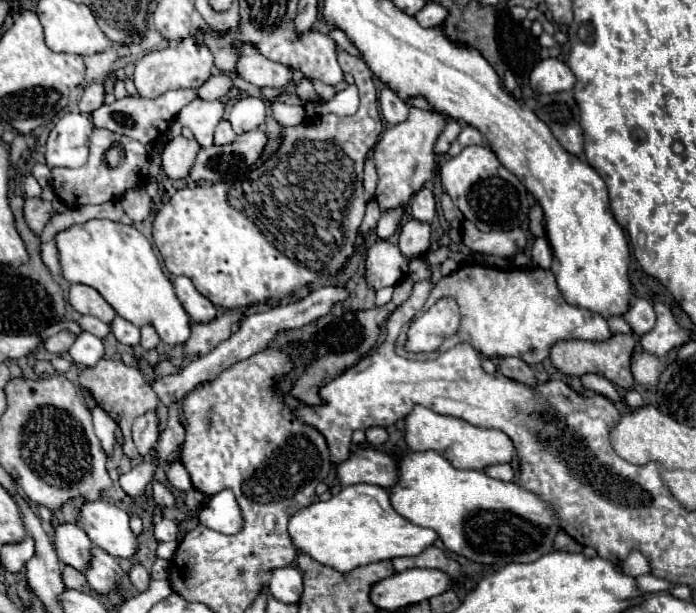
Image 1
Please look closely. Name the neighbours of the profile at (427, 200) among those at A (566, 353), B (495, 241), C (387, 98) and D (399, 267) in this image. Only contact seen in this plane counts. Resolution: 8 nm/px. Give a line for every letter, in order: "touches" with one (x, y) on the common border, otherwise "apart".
A: apart
B: apart
C: apart
D: apart

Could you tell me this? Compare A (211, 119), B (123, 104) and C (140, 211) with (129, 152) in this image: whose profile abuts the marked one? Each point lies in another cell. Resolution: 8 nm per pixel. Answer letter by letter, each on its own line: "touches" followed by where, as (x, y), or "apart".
A: apart
B: touches (124, 134)
C: touches (131, 189)

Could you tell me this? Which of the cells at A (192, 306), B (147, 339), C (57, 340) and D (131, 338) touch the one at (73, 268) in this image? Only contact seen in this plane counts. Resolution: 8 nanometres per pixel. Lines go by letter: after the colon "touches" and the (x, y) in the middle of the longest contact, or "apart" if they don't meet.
A: touches (180, 301)
B: touches (155, 329)
C: apart
D: touches (128, 320)

